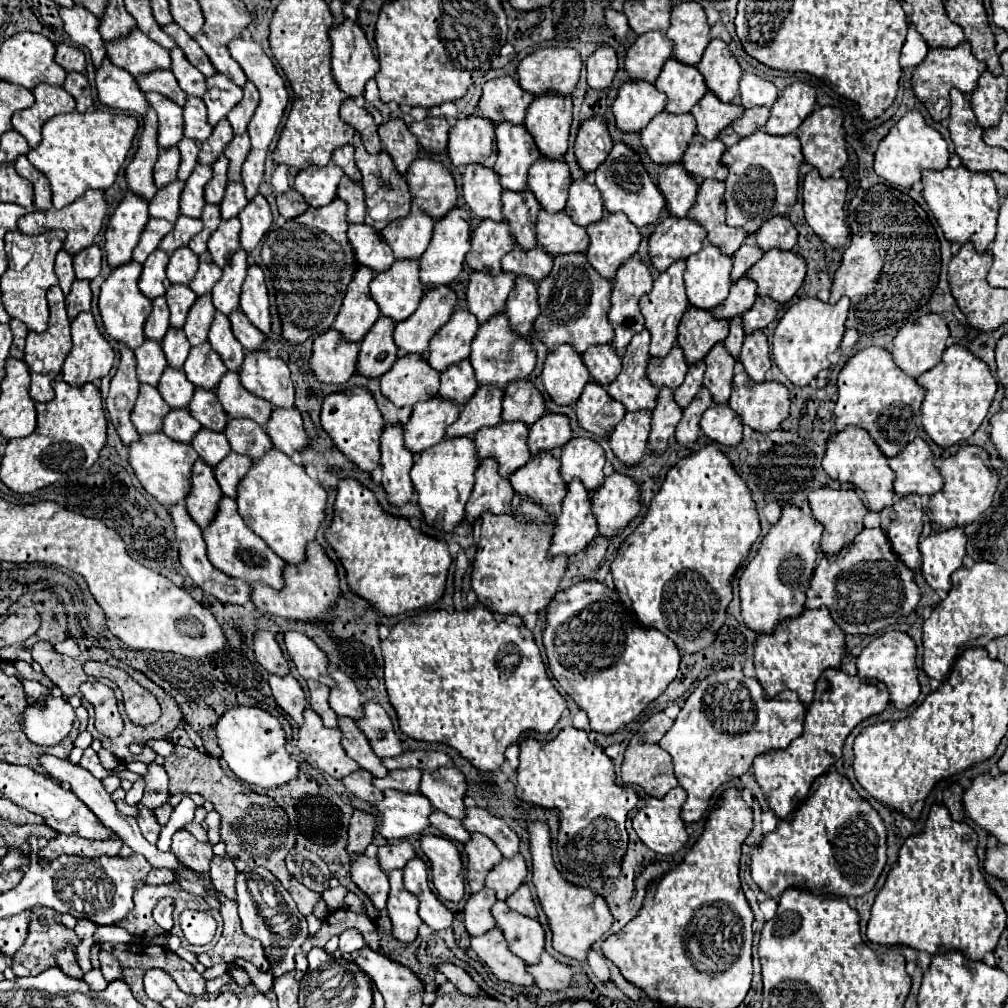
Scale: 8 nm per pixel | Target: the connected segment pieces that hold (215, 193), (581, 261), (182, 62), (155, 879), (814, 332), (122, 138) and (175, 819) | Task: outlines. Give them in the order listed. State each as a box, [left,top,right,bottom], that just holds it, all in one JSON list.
[[204,156,228,204],[534,254,614,352],[170,48,206,98],[146,868,176,884],[772,298,850,386],[28,110,136,210],[158,798,196,850]]

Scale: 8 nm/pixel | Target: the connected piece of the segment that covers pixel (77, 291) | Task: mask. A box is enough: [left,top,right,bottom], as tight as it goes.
[66,280,92,320]

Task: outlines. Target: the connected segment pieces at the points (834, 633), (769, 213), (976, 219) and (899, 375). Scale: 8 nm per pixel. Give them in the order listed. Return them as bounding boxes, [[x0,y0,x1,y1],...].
[[754,608,844,704],[724,132,804,234],[922,166,1000,252],[836,346,924,458]]

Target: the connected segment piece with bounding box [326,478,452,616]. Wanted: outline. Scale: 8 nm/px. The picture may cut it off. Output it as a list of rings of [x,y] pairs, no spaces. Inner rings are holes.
[[[344,478],[338,484],[334,520],[332,520],[332,526],[326,530],[326,540],[342,560],[350,588],[360,596],[364,596],[378,612],[386,616],[396,616],[406,610],[424,608],[428,604],[434,604],[444,594],[448,568],[452,564],[448,544],[444,540],[438,540],[420,532],[418,528],[412,528],[408,518],[388,514],[380,506],[376,494],[354,478]]]

